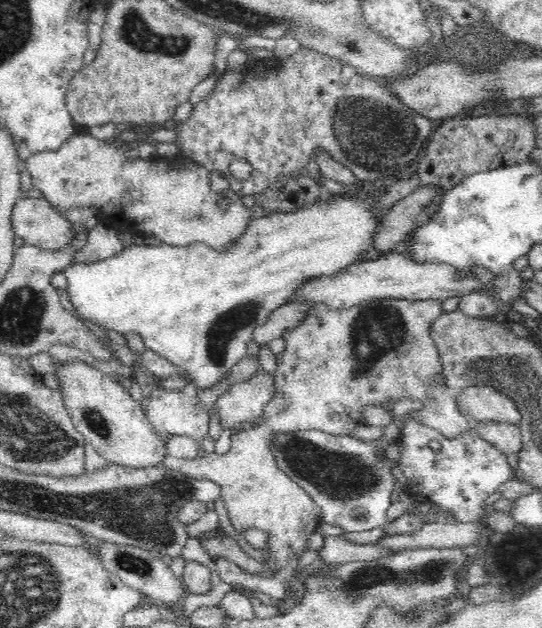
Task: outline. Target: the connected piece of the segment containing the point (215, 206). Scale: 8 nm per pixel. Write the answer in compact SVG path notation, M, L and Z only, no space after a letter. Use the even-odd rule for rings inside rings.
M86 128L75 131L55 151L40 151L30 155L24 165L32 177L33 186L58 211L71 207L93 209L100 222L117 230L127 230L132 235L146 233L149 237L159 237L162 243L185 246L191 243L206 243L217 251L227 251L237 243L237 239L247 231L251 223L251 210L241 202L235 191L211 191L210 170L181 155L173 159L145 161L130 157L129 153L117 151L110 141L97 140ZM219 199L230 201L229 209L221 209Z

